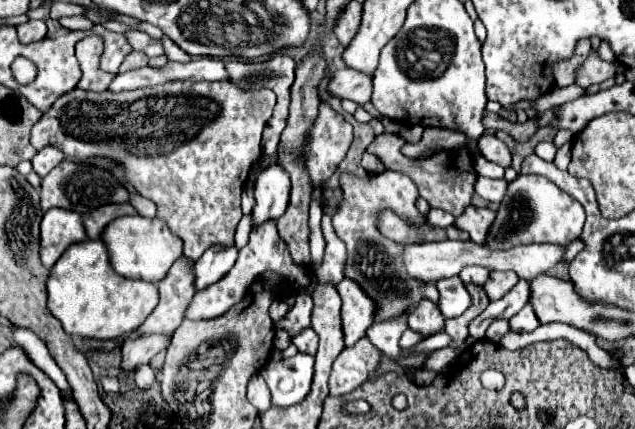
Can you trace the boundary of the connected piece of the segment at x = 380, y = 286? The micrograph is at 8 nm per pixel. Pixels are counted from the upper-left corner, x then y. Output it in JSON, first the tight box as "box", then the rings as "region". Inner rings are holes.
{"box":[333,170,439,320],"region":[[[385,170],[383,174],[369,174],[363,178],[343,174],[341,188],[343,200],[333,216],[333,228],[337,236],[347,244],[349,256],[345,276],[353,278],[357,284],[367,288],[367,294],[371,294],[373,300],[379,300],[379,320],[413,310],[421,298],[439,302],[439,292],[435,284],[425,284],[403,272],[403,262],[399,260],[399,244],[379,234],[375,222],[375,214],[383,208],[393,208],[395,212],[399,212],[399,216],[413,224],[423,222],[425,218],[415,208],[415,200],[419,196],[415,182],[407,174]]]}

